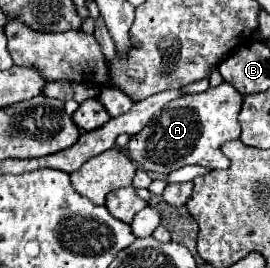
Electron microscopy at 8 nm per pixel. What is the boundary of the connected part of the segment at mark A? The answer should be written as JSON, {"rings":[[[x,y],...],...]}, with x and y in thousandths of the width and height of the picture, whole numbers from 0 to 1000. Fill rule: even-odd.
{"rings":[[[844,310],[778,325],[756,347],[681,354],[630,377],[556,459],[481,511],[474,571],[511,631],[622,653],[681,616],[748,616],[763,631],[837,631],[844,593],[822,578],[815,541],[881,519],[881,414],[896,392],[896,354]]]}

